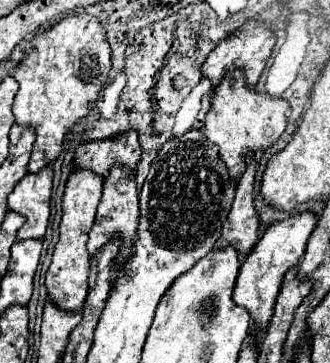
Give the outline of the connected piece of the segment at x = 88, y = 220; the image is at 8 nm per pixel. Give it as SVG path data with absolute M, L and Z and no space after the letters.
M76 169L66 183L66 191L62 197L60 239L54 247L52 263L46 273L48 297L62 311L80 311L86 301L86 295L88 295L86 279L88 279L88 269L90 269L90 255L86 251L86 241L88 241L88 231L94 225L94 215L96 215L96 207L100 203L102 183L104 183L104 179L100 175L84 171L84 169Z

